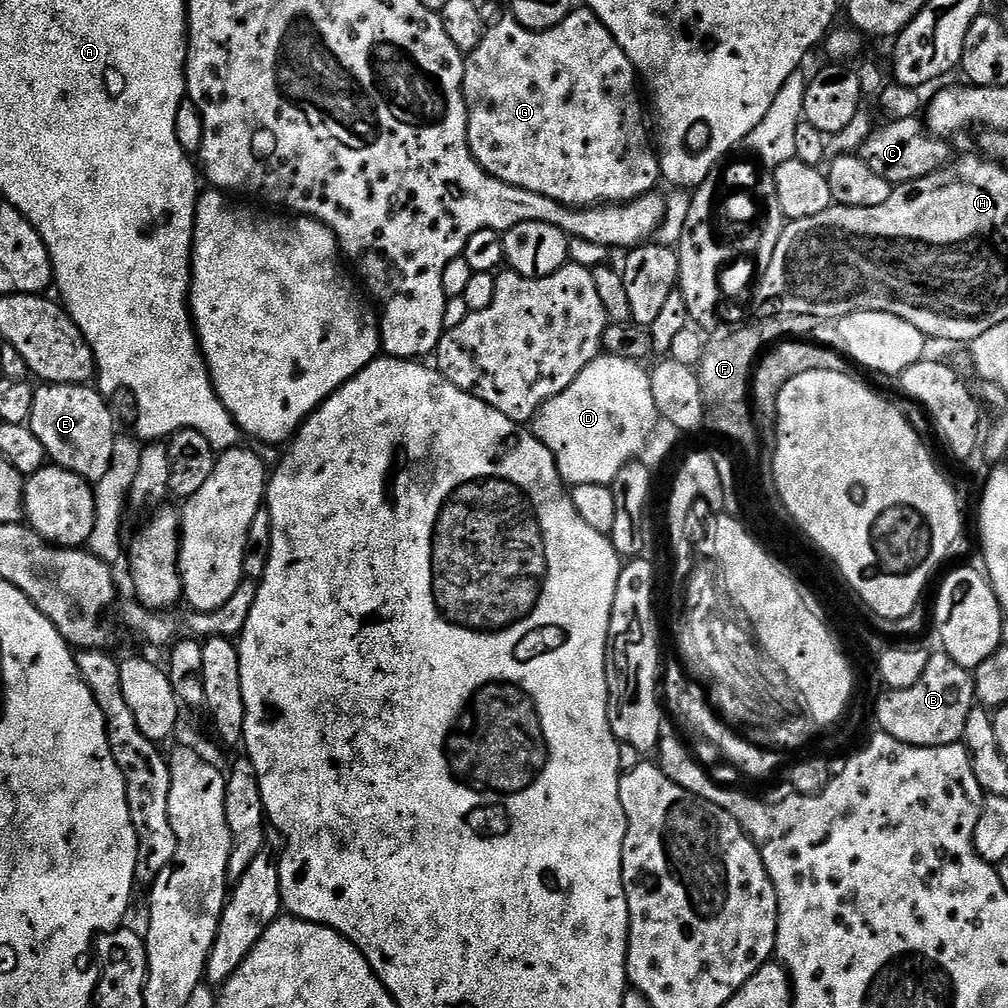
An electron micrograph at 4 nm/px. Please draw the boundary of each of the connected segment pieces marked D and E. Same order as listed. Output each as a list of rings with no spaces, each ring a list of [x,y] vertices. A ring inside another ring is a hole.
[[[601,354],[585,366],[582,374],[578,374],[578,378],[574,378],[574,382],[570,382],[562,394],[550,398],[550,402],[540,408],[534,421],[534,435],[550,450],[565,485],[575,486],[586,482],[611,485],[612,480],[618,478],[618,470],[641,455],[658,427],[654,394],[650,390],[652,377],[649,369],[644,367],[643,363],[621,356]]]
[[[45,383],[34,394],[30,426],[38,434],[38,442],[42,442],[49,461],[55,467],[78,474],[93,486],[110,470],[118,435],[116,420],[107,403],[95,387],[82,384]]]

